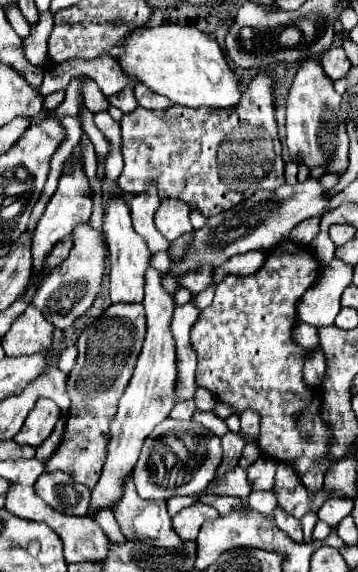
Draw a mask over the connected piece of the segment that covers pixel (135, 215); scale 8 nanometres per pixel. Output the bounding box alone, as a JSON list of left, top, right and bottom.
[131,184,171,254]

